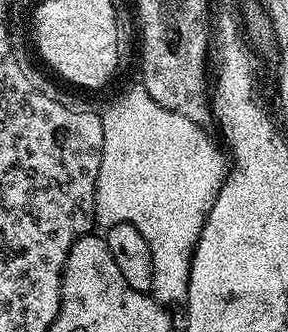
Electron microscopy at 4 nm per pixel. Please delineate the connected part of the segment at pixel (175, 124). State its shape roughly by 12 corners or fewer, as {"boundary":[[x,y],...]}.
{"boundary":[[141,86],[101,117],[94,219],[181,305],[226,182],[203,125]]}

